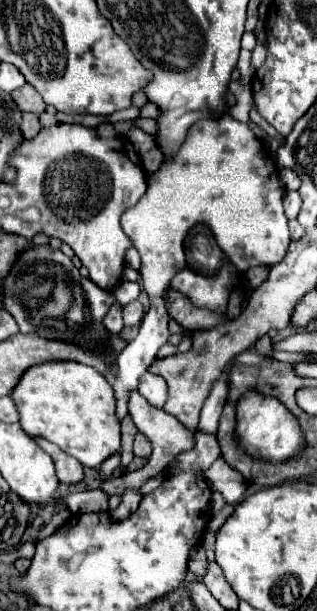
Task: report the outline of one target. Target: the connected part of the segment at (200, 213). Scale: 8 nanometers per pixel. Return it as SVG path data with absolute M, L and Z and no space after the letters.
M222 114L220 118L204 118L190 126L180 150L172 154L150 178L148 178L148 190L138 200L136 206L128 208L122 214L122 230L130 236L134 248L142 256L142 288L150 296L150 312L144 316L144 322L140 326L138 336L122 350L118 358L118 374L112 382L112 388L116 392L116 414L118 418L124 418L128 414L128 394L138 386L140 376L150 368L154 362L158 350L168 342L168 312L162 302L162 292L168 288L170 280L176 272L180 272L187 266L184 238L186 234L196 226L204 224L210 228L212 236L216 238L220 250L228 254L228 260L240 270L246 272L254 266L276 266L280 262L290 246L290 234L288 234L288 218L282 208L284 198L284 186L278 180L278 166L276 160L270 156L270 152L264 148L264 144L254 136L254 132L234 120L230 114Z

